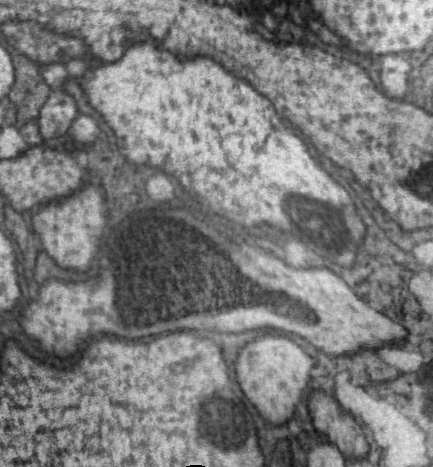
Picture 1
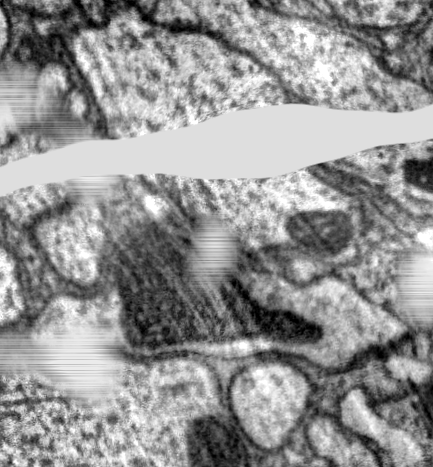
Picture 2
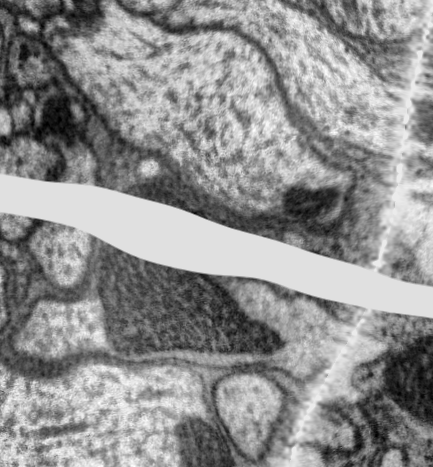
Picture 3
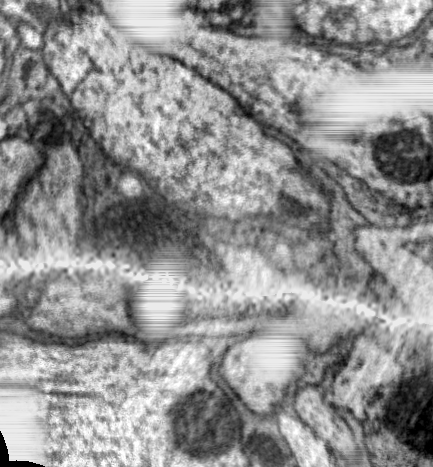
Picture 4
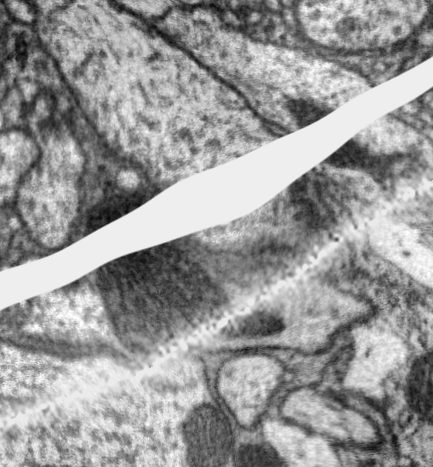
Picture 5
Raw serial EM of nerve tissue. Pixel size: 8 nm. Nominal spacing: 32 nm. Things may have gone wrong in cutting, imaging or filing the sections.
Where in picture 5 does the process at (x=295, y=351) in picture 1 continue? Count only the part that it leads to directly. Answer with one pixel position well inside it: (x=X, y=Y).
(x=247, y=381)

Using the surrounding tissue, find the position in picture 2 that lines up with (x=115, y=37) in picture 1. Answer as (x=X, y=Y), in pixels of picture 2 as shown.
(x=103, y=3)

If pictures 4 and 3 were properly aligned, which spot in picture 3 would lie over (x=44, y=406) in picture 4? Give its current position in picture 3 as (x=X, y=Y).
(x=13, y=450)

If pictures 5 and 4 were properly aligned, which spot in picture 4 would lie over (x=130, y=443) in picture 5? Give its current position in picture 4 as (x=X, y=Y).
(x=109, y=424)

